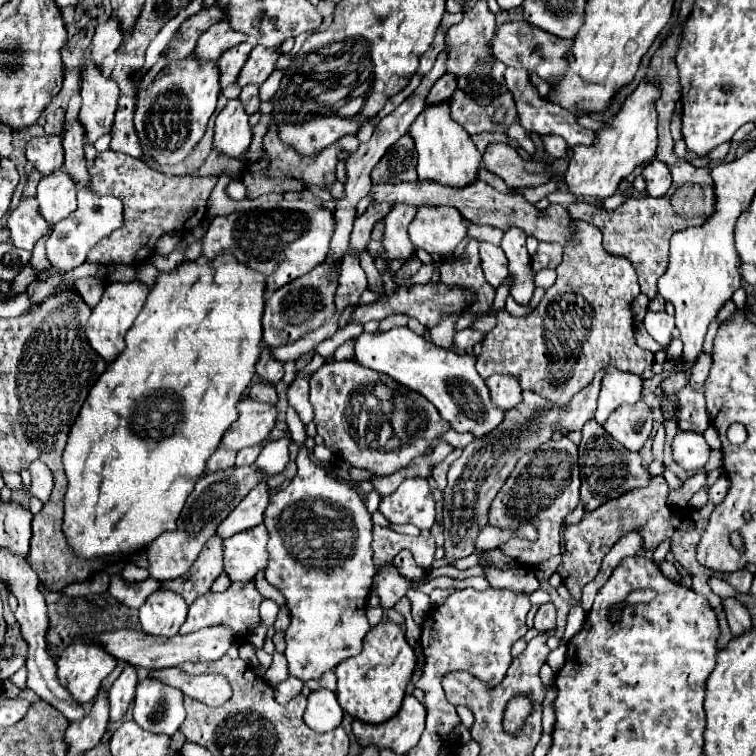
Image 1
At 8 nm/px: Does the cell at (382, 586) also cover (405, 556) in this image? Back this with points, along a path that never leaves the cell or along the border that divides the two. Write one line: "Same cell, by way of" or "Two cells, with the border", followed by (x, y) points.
Two cells, with the border (394, 562), (395, 566), (397, 566), (397, 568), (399, 569), (399, 572), (405, 578), (407, 578), (407, 580), (410, 581)

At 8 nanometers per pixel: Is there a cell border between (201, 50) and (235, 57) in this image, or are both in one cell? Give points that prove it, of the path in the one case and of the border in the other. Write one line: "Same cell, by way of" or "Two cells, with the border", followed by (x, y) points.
Two cells, with the border (217, 61), (223, 55), (223, 52), (226, 52), (227, 50), (229, 50), (229, 48), (237, 47), (239, 44), (242, 44), (243, 42), (249, 40)

